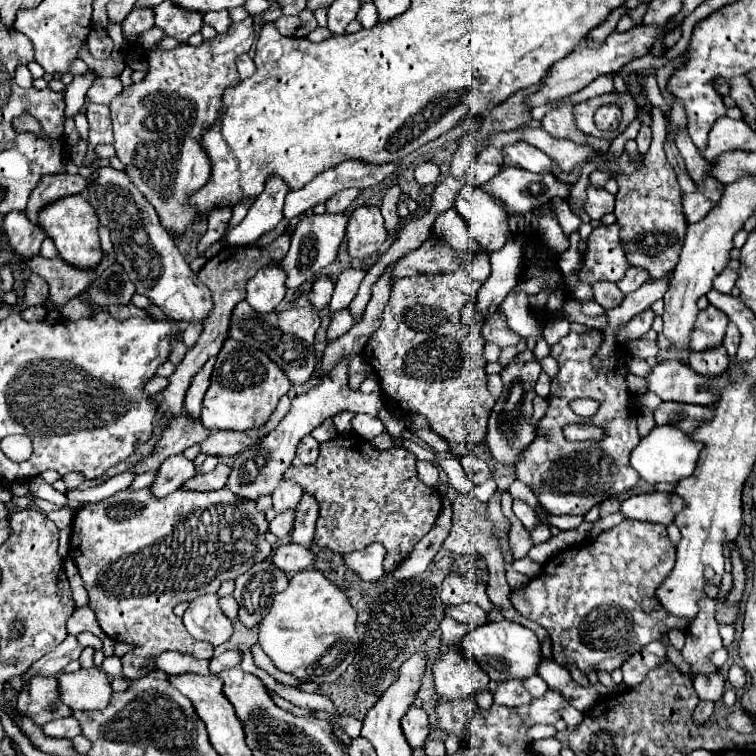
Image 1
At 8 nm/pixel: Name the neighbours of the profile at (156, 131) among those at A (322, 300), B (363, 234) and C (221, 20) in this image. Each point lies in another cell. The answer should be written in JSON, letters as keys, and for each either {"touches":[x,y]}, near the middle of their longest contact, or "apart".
{"A":"apart","B":"apart","C":{"touches":[225,31]}}

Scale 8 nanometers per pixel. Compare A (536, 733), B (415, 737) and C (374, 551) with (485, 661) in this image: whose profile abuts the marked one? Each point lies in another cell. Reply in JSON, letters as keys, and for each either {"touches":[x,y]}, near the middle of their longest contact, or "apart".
{"A":"apart","B":"apart","C":"apart"}

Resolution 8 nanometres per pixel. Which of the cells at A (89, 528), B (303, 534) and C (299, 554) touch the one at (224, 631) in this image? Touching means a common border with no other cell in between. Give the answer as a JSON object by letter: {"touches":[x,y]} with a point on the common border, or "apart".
{"A":{"touches":[192,635]},"B":"apart","C":"apart"}

